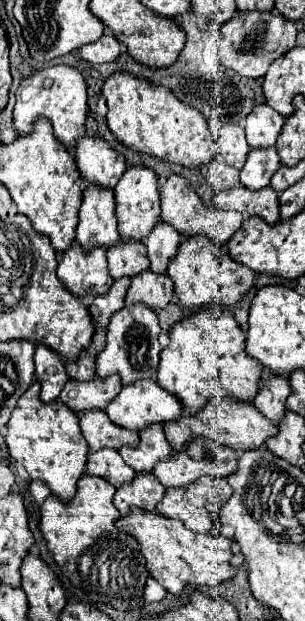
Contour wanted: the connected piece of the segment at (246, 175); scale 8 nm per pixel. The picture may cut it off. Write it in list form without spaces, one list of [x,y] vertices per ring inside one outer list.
[[[251,149],[247,155],[245,167],[241,171],[241,185],[251,187],[253,191],[269,185],[271,175],[281,167],[279,155],[275,149]]]

